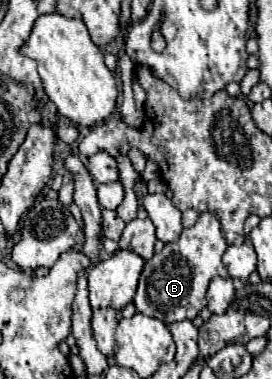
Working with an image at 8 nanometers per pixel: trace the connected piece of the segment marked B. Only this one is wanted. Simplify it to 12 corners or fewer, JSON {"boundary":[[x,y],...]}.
{"boundary":[[202,213],[146,261],[134,305],[174,323],[206,307],[226,241]]}

